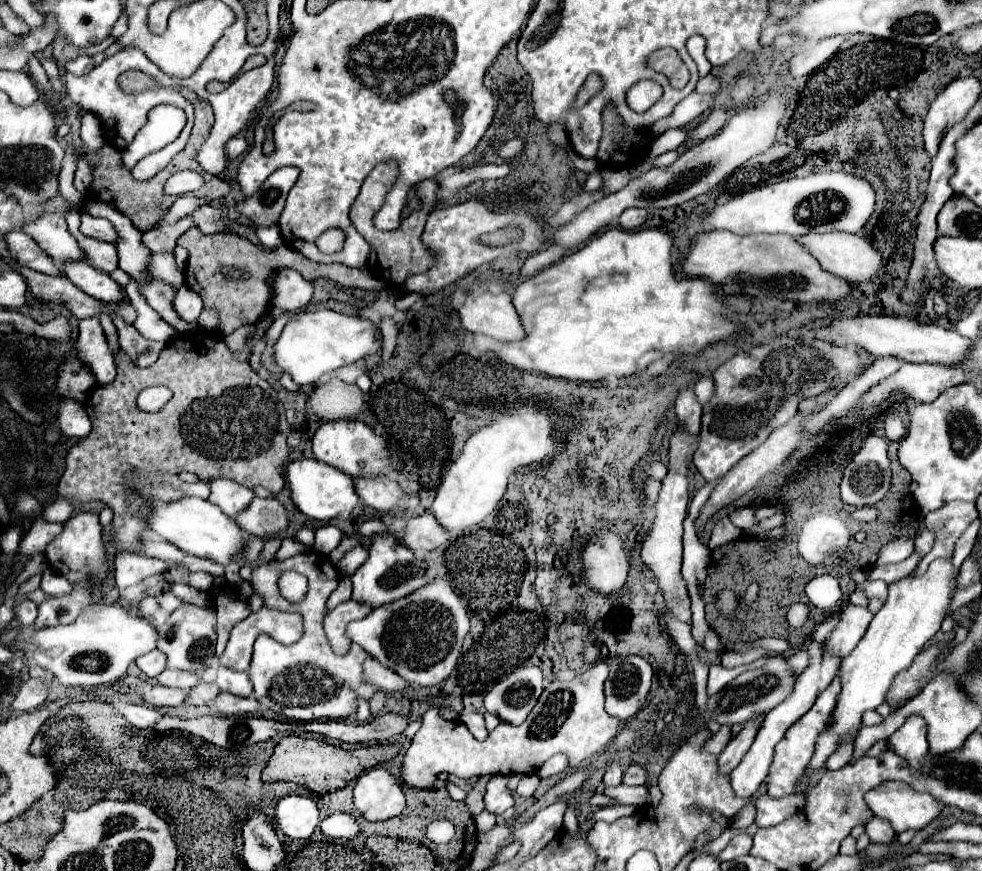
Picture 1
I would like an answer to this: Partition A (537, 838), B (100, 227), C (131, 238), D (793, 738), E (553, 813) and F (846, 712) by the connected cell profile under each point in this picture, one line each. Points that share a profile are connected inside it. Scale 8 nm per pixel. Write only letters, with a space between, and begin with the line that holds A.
A E
B
C
D
F

